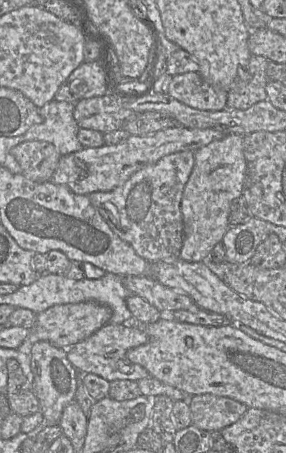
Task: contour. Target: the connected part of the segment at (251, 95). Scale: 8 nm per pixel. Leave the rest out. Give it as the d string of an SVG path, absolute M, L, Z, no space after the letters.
M252 55L245 67L238 67L237 77L227 92L225 109L244 110L267 100L266 69L270 60L263 56Z

